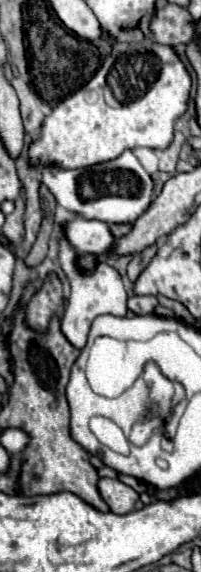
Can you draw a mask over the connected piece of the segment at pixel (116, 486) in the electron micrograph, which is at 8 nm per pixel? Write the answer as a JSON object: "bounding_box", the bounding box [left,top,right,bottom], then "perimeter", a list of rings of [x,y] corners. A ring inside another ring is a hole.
{"bounding_box":[98,477,138,515],"perimeter":[[[102,477],[98,481],[98,489],[100,489],[100,495],[104,497],[104,501],[110,505],[112,513],[120,513],[120,515],[130,513],[138,501],[138,493],[118,479]]]}

